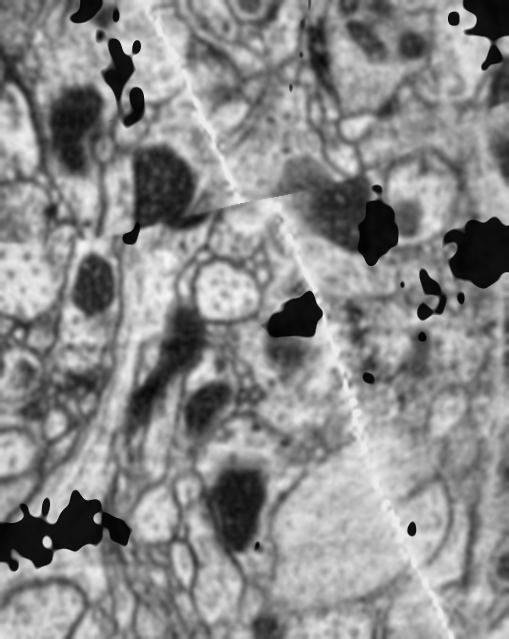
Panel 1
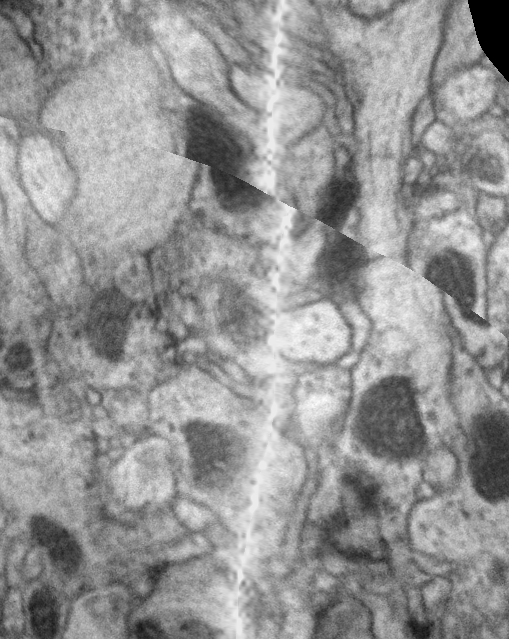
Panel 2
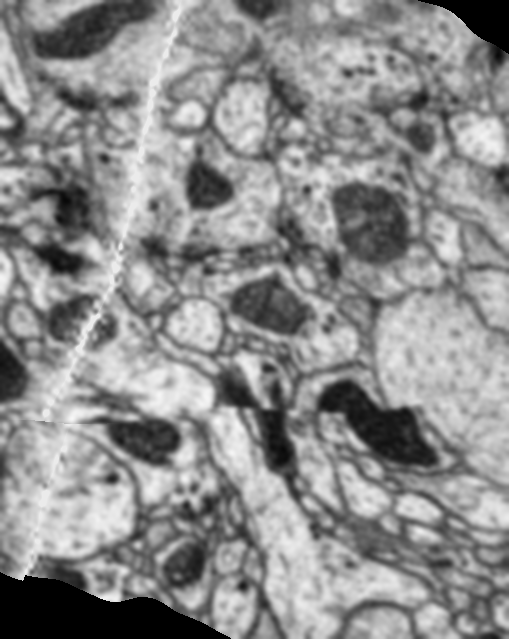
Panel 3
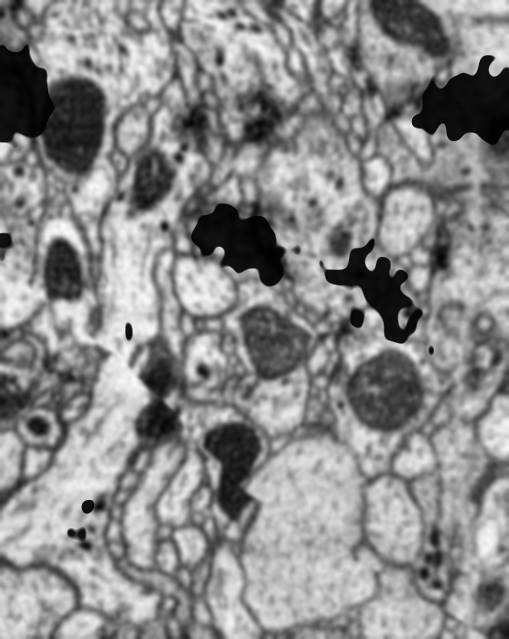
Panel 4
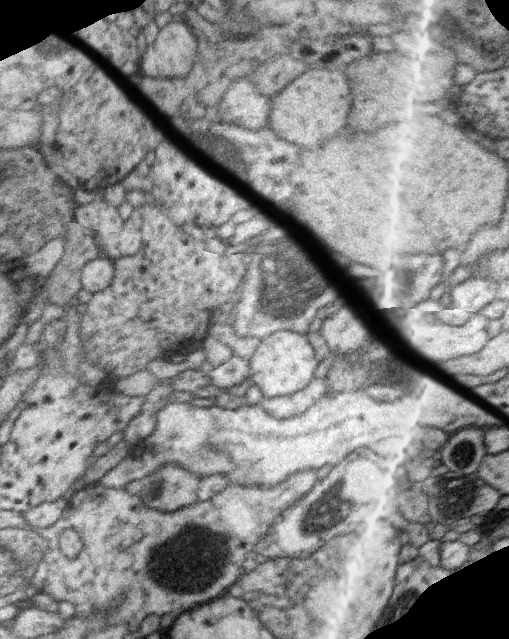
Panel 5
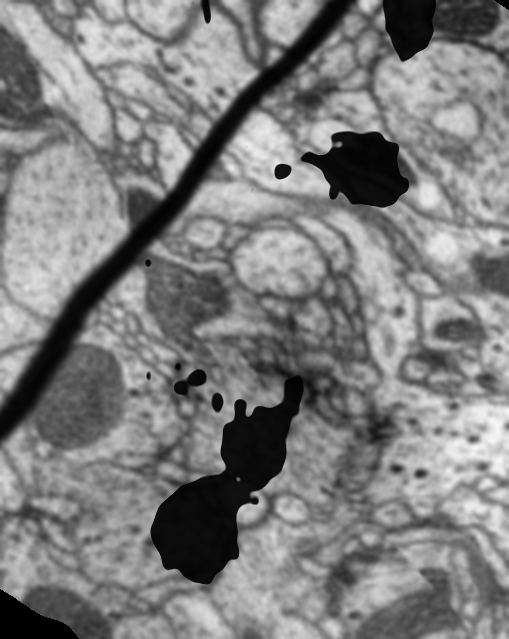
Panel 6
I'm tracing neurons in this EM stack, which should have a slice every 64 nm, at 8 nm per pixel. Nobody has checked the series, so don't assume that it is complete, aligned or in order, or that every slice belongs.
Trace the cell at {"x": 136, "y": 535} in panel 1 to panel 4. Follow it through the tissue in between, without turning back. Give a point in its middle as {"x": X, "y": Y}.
{"x": 174, "y": 509}

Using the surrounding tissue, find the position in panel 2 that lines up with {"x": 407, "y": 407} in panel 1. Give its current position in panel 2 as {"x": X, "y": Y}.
{"x": 107, "y": 282}

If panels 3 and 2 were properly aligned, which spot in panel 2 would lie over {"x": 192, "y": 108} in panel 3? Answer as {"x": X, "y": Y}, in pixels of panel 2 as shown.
{"x": 182, "y": 514}

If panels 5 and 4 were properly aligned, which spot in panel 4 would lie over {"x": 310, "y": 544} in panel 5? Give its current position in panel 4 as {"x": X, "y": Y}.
{"x": 42, "y": 243}

